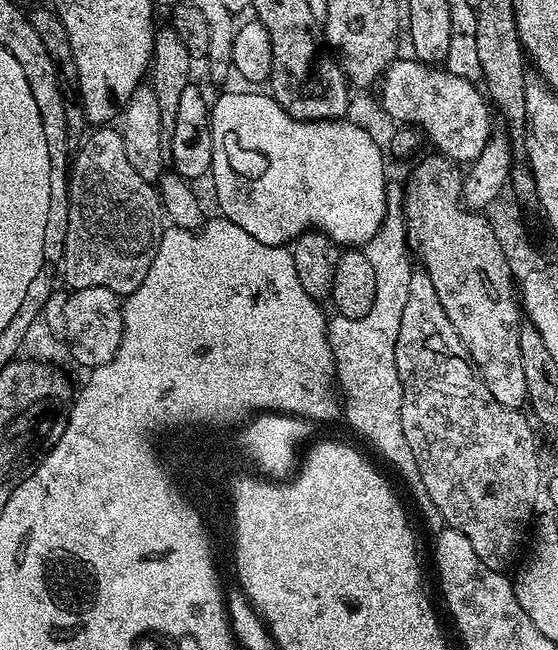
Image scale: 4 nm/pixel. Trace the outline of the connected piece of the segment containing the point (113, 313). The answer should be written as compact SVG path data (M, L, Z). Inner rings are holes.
M102 286L78 288L69 295L64 320L65 336L62 340L65 345L68 344L69 354L84 370L112 363L118 342L122 342L123 317L121 297Z

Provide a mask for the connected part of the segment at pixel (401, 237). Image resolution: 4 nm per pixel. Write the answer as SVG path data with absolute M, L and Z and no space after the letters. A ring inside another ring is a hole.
M403 179L388 180L388 209L378 234L374 234L374 238L370 238L366 246L370 266L374 266L374 278L378 278L374 306L370 306L370 314L362 314L362 318L333 315L328 322L328 341L336 363L336 384L342 397L343 419L348 419L349 426L358 435L365 436L400 471L400 476L408 483L425 522L435 530L440 530L445 527L444 519L438 506L434 506L434 501L430 499L430 493L426 491L426 482L422 482L418 462L414 462L414 454L410 454L406 434L402 434L404 391L398 378L398 366L394 362L398 326L402 326L402 306L406 306L406 298L410 294L410 274L414 271L408 223L404 217L404 185Z

